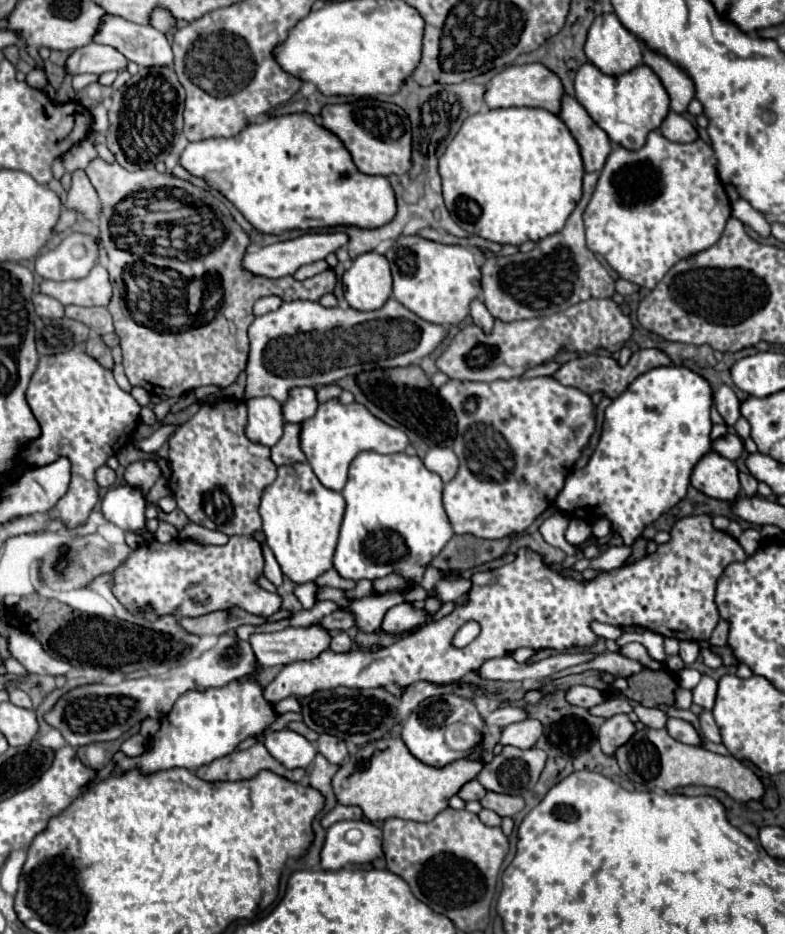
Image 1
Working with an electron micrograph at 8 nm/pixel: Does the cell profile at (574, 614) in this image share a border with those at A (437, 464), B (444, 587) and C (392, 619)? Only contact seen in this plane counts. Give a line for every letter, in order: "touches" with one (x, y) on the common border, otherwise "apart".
A: apart
B: touches (468, 591)
C: touches (421, 626)

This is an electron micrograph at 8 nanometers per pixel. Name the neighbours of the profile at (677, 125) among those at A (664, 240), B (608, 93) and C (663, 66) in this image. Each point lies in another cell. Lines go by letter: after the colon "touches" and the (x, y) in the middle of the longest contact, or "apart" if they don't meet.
A: touches (676, 142)
B: touches (663, 120)
C: touches (677, 112)

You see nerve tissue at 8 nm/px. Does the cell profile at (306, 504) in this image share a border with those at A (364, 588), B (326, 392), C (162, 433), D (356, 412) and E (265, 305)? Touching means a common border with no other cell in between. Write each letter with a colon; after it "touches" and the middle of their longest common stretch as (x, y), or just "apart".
A: apart
B: apart
C: apart
D: touches (319, 480)
E: apart

